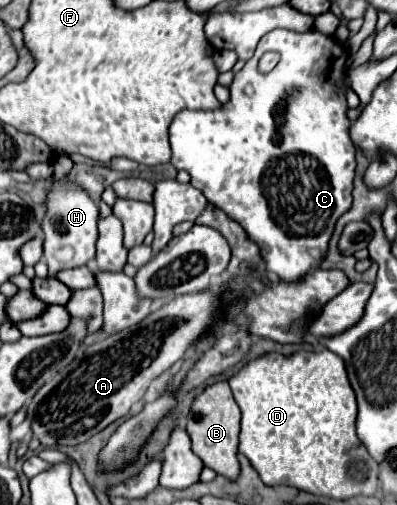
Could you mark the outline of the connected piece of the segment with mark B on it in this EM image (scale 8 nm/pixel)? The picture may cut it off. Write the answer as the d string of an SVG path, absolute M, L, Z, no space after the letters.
M219 382L219 384L205 388L195 398L191 414L187 418L187 432L193 442L193 452L203 460L205 466L219 472L219 476L225 476L231 480L239 478L239 460L237 460L239 426L241 426L239 406L235 404L227 382Z

